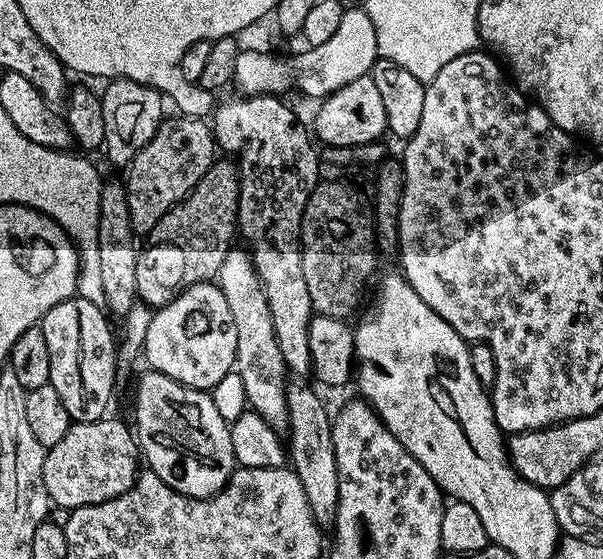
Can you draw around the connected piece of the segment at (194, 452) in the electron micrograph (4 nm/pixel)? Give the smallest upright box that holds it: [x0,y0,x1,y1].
[132,370,236,500]

